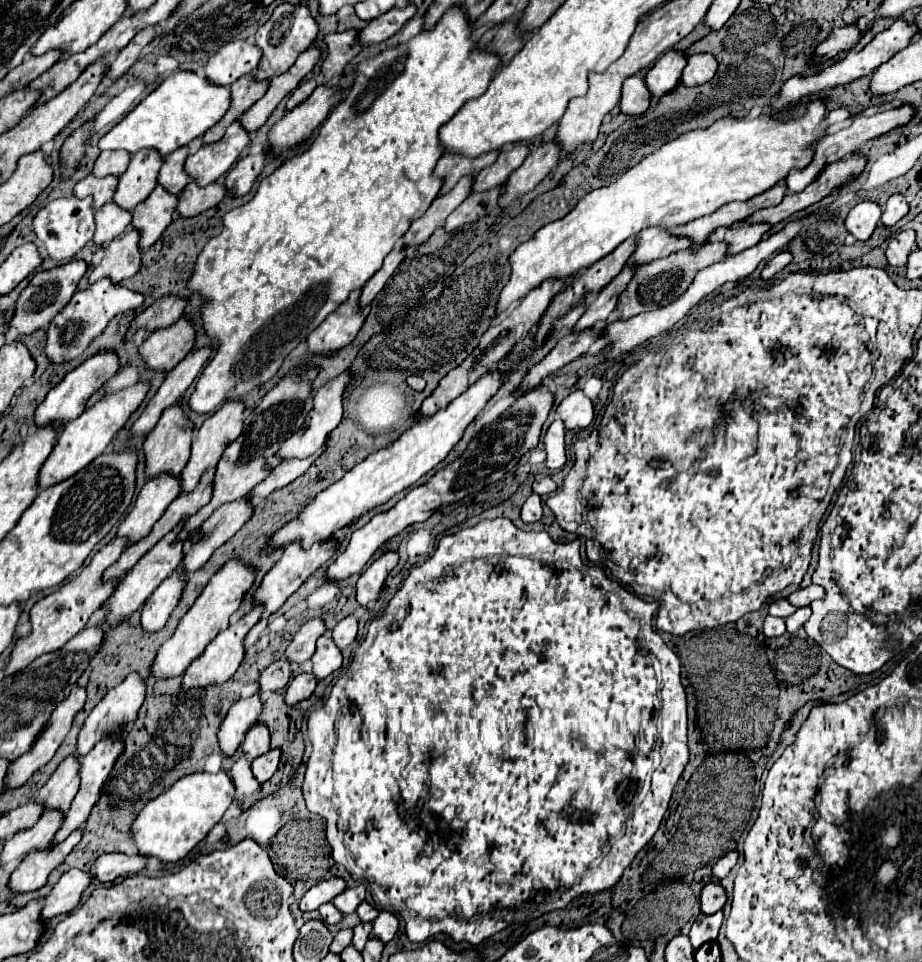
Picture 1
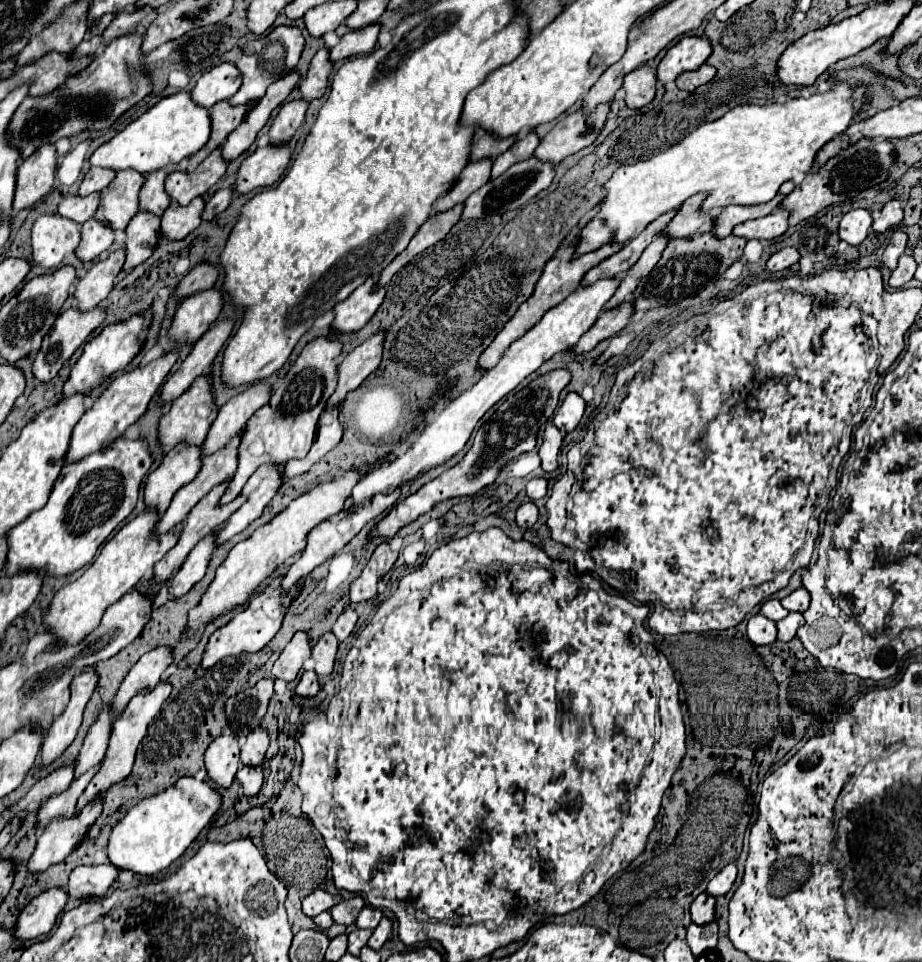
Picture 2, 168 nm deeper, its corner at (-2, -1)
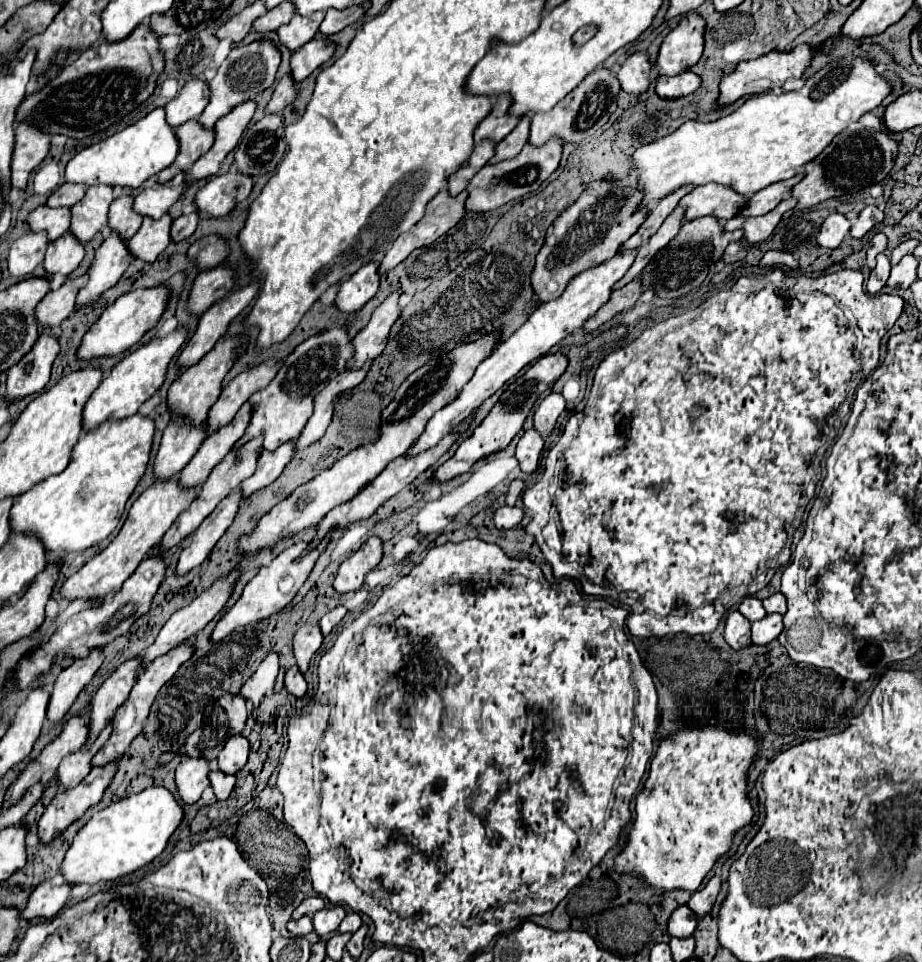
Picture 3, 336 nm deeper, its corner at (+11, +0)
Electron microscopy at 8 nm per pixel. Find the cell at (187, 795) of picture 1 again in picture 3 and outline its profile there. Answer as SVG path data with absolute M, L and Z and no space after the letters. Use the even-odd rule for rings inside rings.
M151 786L139 794L131 794L109 804L77 832L65 854L61 872L69 884L95 884L99 880L115 880L153 862L167 846L173 832L185 818L183 804L163 786Z

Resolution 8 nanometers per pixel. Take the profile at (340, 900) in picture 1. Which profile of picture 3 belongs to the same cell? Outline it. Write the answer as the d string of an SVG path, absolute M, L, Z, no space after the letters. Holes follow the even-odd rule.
M333 906L333 908L323 908L319 912L315 912L313 916L313 926L315 932L319 936L327 936L329 932L335 932L341 924L341 920L345 918L345 908L343 906Z

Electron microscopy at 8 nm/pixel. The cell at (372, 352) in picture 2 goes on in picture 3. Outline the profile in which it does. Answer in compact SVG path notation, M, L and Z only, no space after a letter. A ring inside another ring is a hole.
M393 292L381 306L377 306L369 324L353 338L355 352L353 358L347 362L345 370L353 370L353 366L365 366L369 360L375 360L383 352L387 334L401 312L397 304L399 294L401 292Z

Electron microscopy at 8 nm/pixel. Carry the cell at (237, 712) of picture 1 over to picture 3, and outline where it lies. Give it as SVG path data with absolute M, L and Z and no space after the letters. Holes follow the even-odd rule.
M185 758L175 772L175 782L179 790L179 798L185 804L193 804L201 798L203 790L209 786L209 768L211 760L205 758Z

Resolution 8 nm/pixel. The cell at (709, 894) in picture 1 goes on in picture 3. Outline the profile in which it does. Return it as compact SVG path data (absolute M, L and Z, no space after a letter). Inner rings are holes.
M679 906L671 918L669 918L669 934L677 936L677 938L687 938L695 932L697 926L697 916L687 908L687 906Z

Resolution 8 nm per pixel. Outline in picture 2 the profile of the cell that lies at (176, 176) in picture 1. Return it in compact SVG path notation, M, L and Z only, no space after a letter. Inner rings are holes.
M154 171L148 175L138 195L140 211L148 211L152 215L162 215L166 211L170 201L164 195L164 187L162 187L164 179L166 179L166 171Z

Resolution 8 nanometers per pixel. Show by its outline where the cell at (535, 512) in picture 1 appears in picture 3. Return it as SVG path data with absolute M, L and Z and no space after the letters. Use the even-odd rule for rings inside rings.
M503 506L495 512L495 526L499 530L509 530L519 526L519 522L523 520L523 510L517 506Z

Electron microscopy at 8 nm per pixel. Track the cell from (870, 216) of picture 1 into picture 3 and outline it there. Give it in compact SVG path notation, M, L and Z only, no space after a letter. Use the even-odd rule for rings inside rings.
M839 212L829 214L825 218L819 234L817 234L817 244L823 246L823 248L831 248L831 250L839 248L843 238L847 236L849 228L851 228L851 222L845 214L839 214Z

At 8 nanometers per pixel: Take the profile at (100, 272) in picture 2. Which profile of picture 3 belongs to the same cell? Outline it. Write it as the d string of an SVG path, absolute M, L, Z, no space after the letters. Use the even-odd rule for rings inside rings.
M83 274L75 280L67 280L59 290L49 292L37 306L37 320L41 328L55 328L59 326L73 310L75 310L75 298L81 286L89 280L89 274Z

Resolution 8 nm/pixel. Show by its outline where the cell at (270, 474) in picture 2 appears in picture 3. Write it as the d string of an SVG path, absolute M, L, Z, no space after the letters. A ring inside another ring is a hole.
M287 442L287 444L279 446L275 452L263 450L261 456L259 456L259 460L257 460L255 474L241 484L243 498L247 498L249 494L253 494L253 492L269 486L271 482L275 482L277 476L287 466L287 462L291 460L293 454L295 454L295 442Z

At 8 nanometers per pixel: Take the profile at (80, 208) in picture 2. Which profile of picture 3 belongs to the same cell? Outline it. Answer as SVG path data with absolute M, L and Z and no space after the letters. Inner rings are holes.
M39 206L35 208L29 218L29 230L37 232L37 230L45 230L49 240L57 240L59 236L63 236L69 230L69 222L71 222L71 208L69 206L61 206L61 208L51 208L51 206Z

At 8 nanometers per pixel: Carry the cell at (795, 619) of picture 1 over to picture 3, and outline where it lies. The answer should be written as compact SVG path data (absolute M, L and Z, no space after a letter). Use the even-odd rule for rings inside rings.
M767 614L767 618L753 622L751 640L753 644L769 644L783 632L783 616L781 614Z

